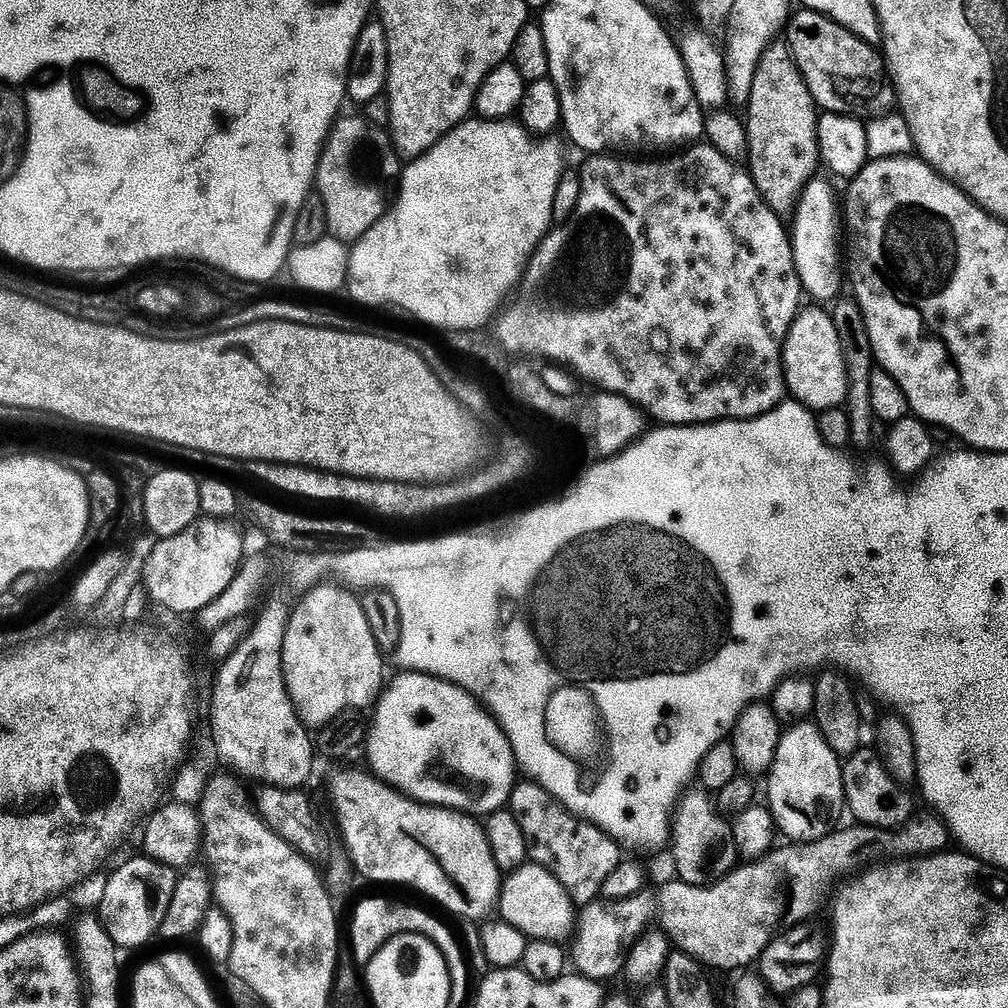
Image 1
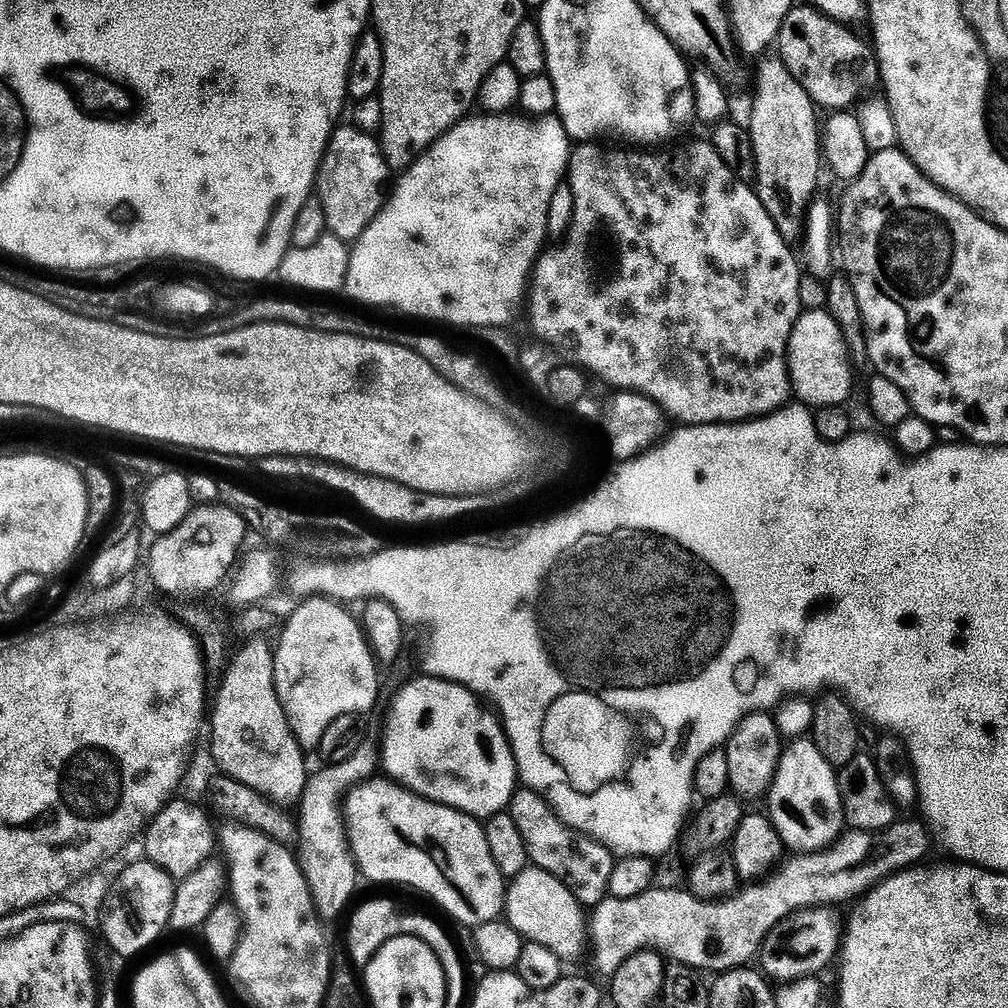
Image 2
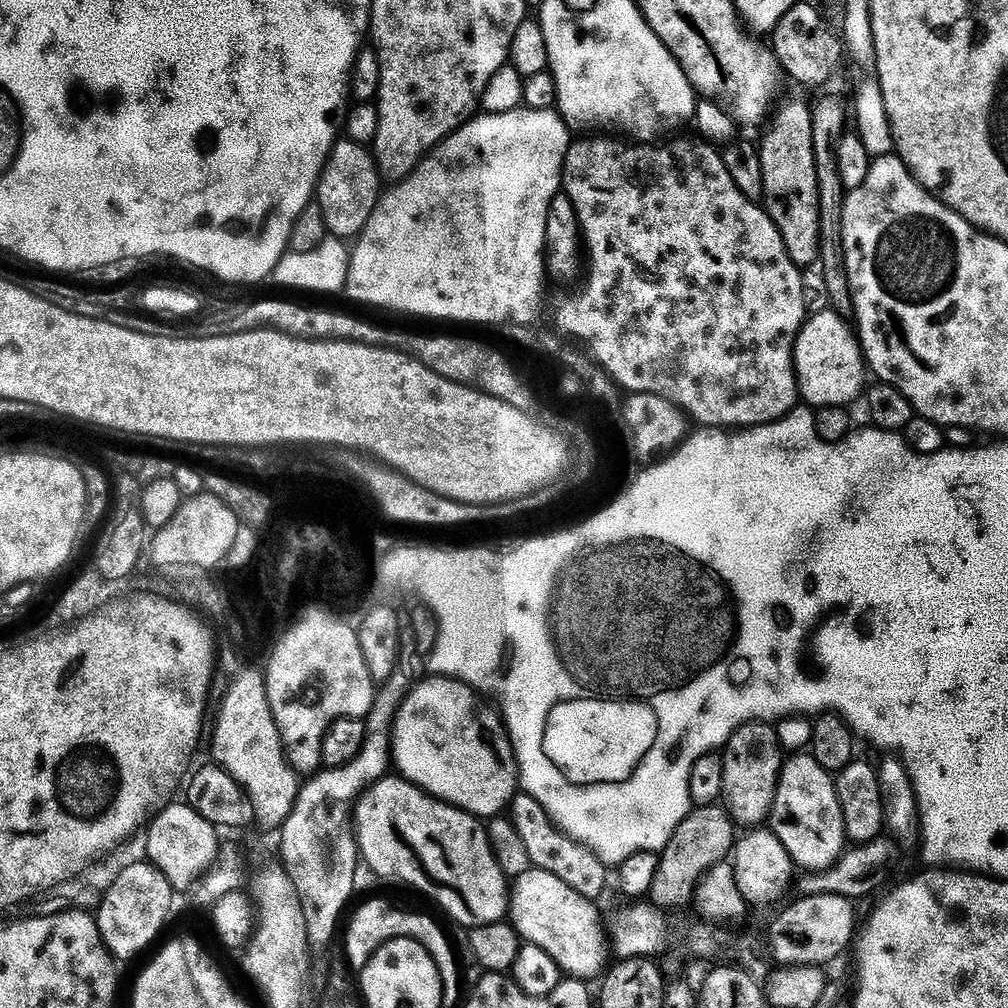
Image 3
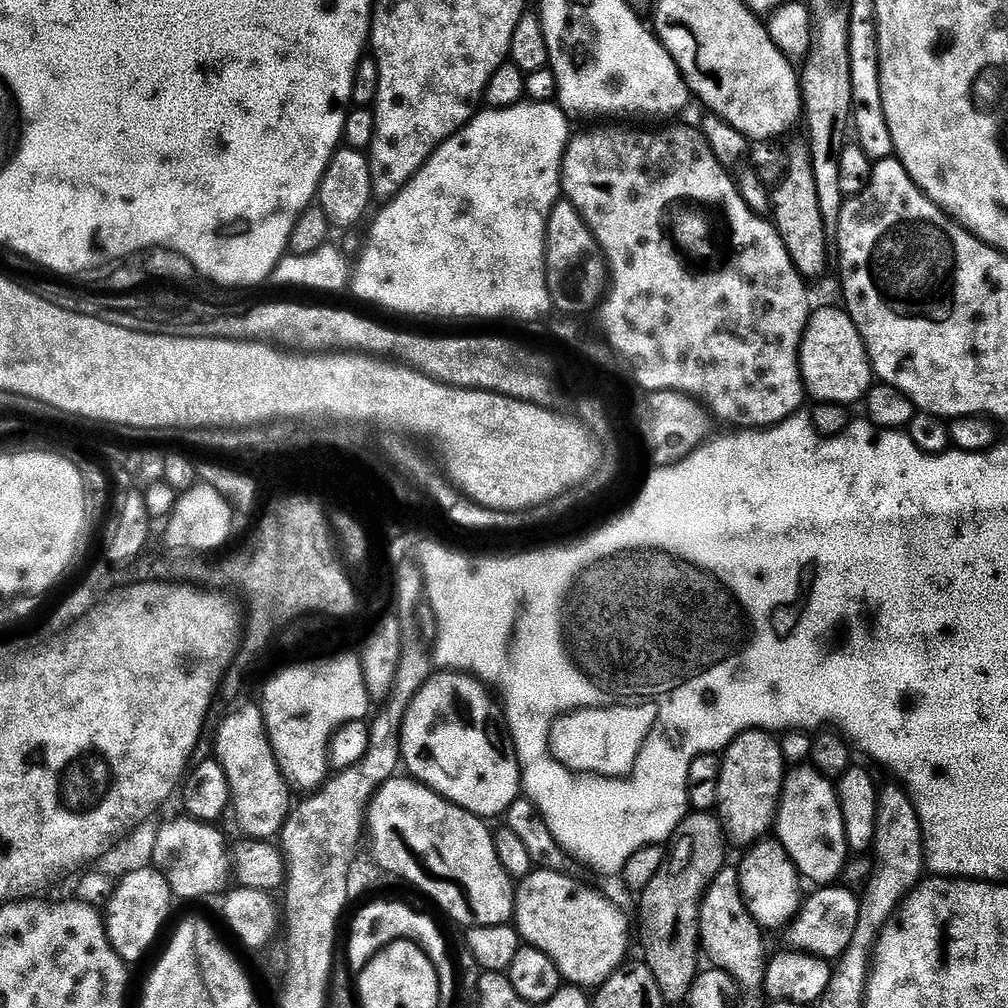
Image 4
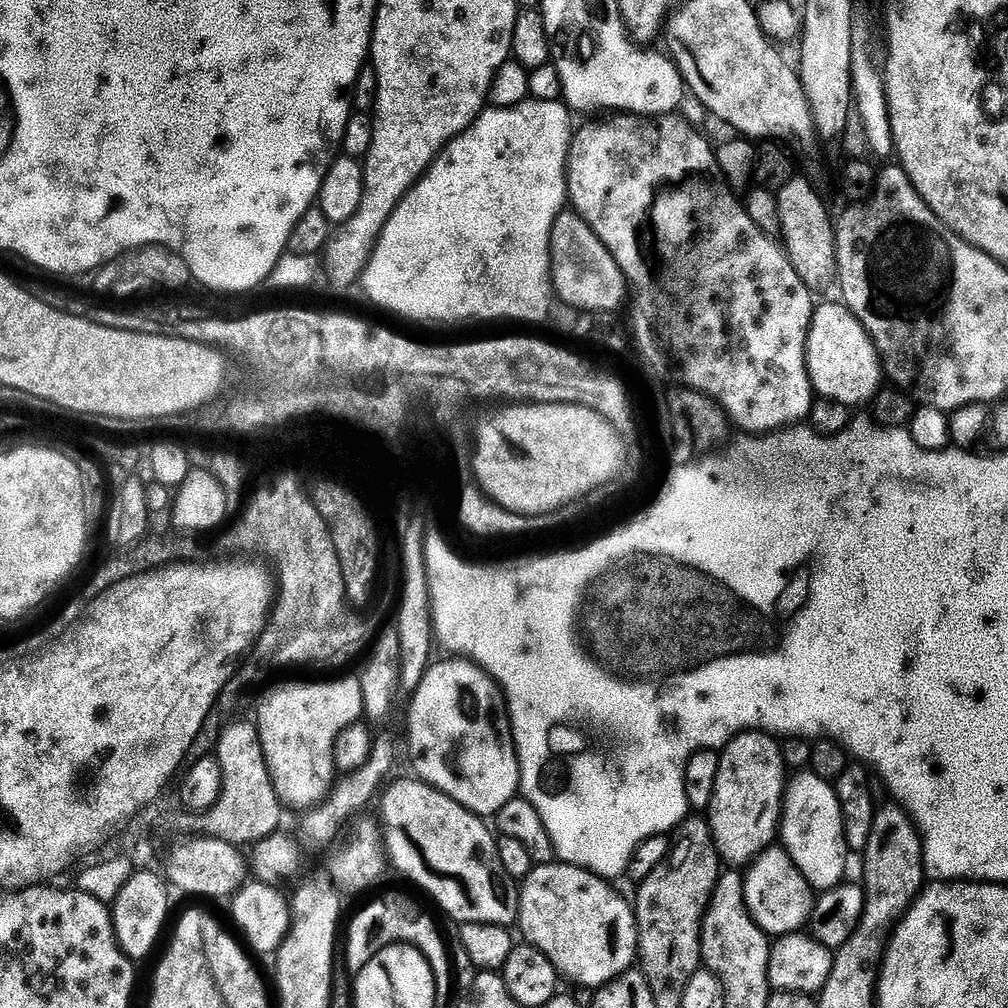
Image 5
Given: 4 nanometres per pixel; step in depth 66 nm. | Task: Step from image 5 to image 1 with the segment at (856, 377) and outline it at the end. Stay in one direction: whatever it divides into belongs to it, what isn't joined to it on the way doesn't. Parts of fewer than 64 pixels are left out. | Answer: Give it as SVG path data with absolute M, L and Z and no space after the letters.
M812 306L816 308L805 307L801 311L800 315L797 316L796 321L792 323L792 329L788 332L788 338L784 341L784 379L786 381L786 388L789 393L799 403L803 404L805 408L811 410L813 413L819 414L824 412L827 408L838 408L841 407L848 399L848 375L846 374L846 362L842 358L842 342L838 342L838 330L834 330L834 322L832 321L831 315L827 311L823 312L823 307Z

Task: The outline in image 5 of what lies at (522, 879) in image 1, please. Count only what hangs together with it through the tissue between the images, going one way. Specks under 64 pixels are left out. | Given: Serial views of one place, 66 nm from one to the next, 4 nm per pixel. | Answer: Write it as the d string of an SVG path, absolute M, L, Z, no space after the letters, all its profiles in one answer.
M553 862L533 867L531 874L518 888L518 928L524 931L523 939L542 950L542 954L550 958L565 981L573 980L589 990L603 988L623 972L629 971L638 960L638 934L633 905L629 901L627 904L612 887L609 881L595 876L587 868Z

